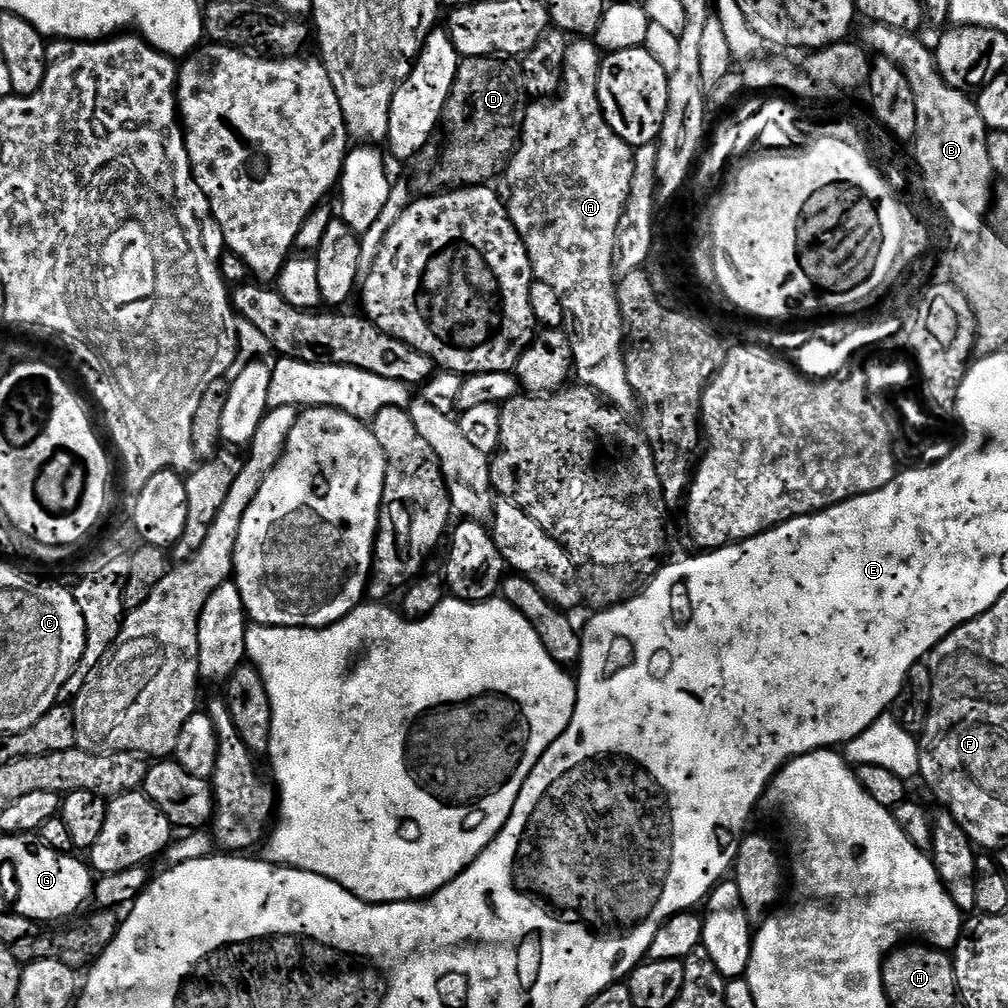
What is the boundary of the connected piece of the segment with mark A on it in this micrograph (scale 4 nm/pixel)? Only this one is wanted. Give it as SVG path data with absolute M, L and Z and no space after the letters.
M576 38L569 43L568 53L564 59L564 82L562 91L551 98L536 98L531 101L526 110L526 118L524 119L524 128L520 132L520 142L516 146L516 153L512 156L512 160L508 164L506 180L512 183L512 189L509 190L508 196L506 192L506 203L508 205L508 213L514 222L514 226L518 230L518 234L522 238L522 242L526 246L526 250L530 254L530 262L532 263L533 277L547 286L552 286L561 300L562 310L564 311L563 331L568 334L570 342L570 350L572 351L572 359L574 361L574 376L581 385L592 388L595 392L599 392L609 404L621 409L636 408L638 401L636 399L636 391L630 386L630 378L624 354L626 348L626 333L624 331L624 319L620 313L618 306L618 298L616 297L616 285L618 283L618 273L616 271L616 262L618 259L618 249L616 240L620 237L620 223L624 217L624 211L628 205L628 195L630 194L630 186L634 178L634 166L636 165L635 151L626 142L622 142L622 138L618 138L618 134L614 134L612 127L606 122L604 111L600 105L598 98L598 78L600 77L600 62L602 52L599 47L591 39Z

